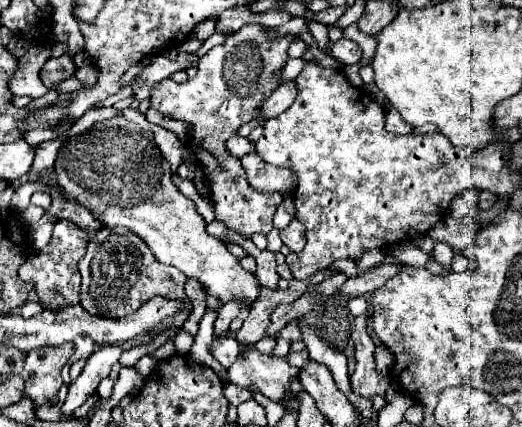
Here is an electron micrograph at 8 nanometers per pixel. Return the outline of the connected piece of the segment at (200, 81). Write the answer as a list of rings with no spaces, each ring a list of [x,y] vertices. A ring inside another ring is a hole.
[[[246,25],[238,33],[230,35],[222,45],[212,47],[198,63],[198,75],[186,83],[164,79],[150,91],[150,107],[164,113],[176,115],[178,119],[194,127],[192,147],[198,161],[210,171],[210,191],[214,203],[214,219],[236,231],[240,237],[250,239],[254,233],[268,235],[272,231],[272,215],[282,201],[278,193],[260,193],[250,187],[242,163],[232,157],[226,149],[226,139],[236,135],[238,127],[258,117],[264,99],[280,85],[278,75],[284,67],[290,41],[278,37],[276,41],[266,39],[262,25]]]

